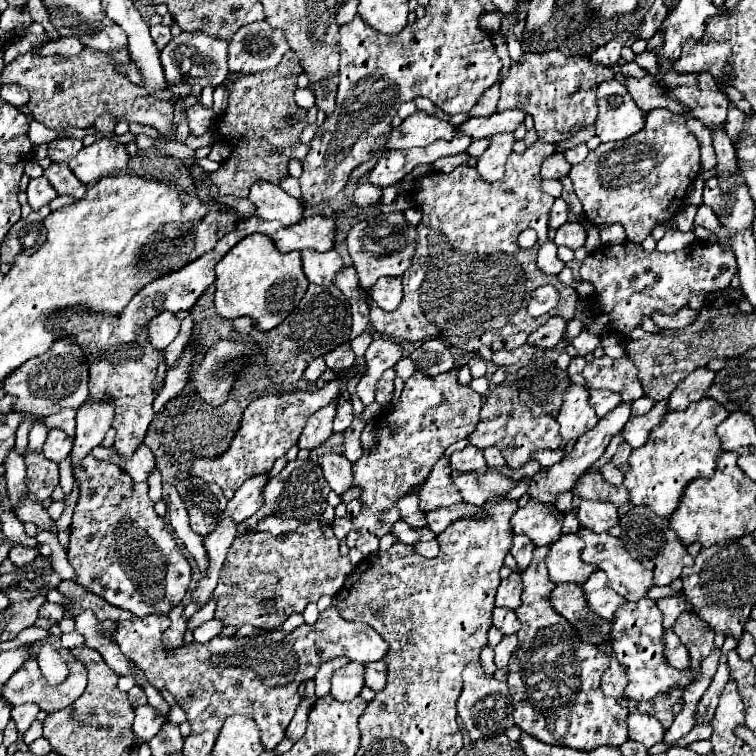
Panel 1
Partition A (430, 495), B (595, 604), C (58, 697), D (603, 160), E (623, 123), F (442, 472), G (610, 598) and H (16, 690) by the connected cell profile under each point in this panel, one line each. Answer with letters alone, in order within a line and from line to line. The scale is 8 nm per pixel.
A F
B G
C H
D
E

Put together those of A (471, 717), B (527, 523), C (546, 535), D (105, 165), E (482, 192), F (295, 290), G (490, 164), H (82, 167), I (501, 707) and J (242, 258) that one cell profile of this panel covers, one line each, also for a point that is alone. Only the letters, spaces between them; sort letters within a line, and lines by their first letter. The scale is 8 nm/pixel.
A I
B C
D H
E
F J
G

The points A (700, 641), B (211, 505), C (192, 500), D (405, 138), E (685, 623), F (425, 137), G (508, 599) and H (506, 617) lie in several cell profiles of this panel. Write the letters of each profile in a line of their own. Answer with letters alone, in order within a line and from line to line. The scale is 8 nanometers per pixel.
A E
B C
D F
G
H

